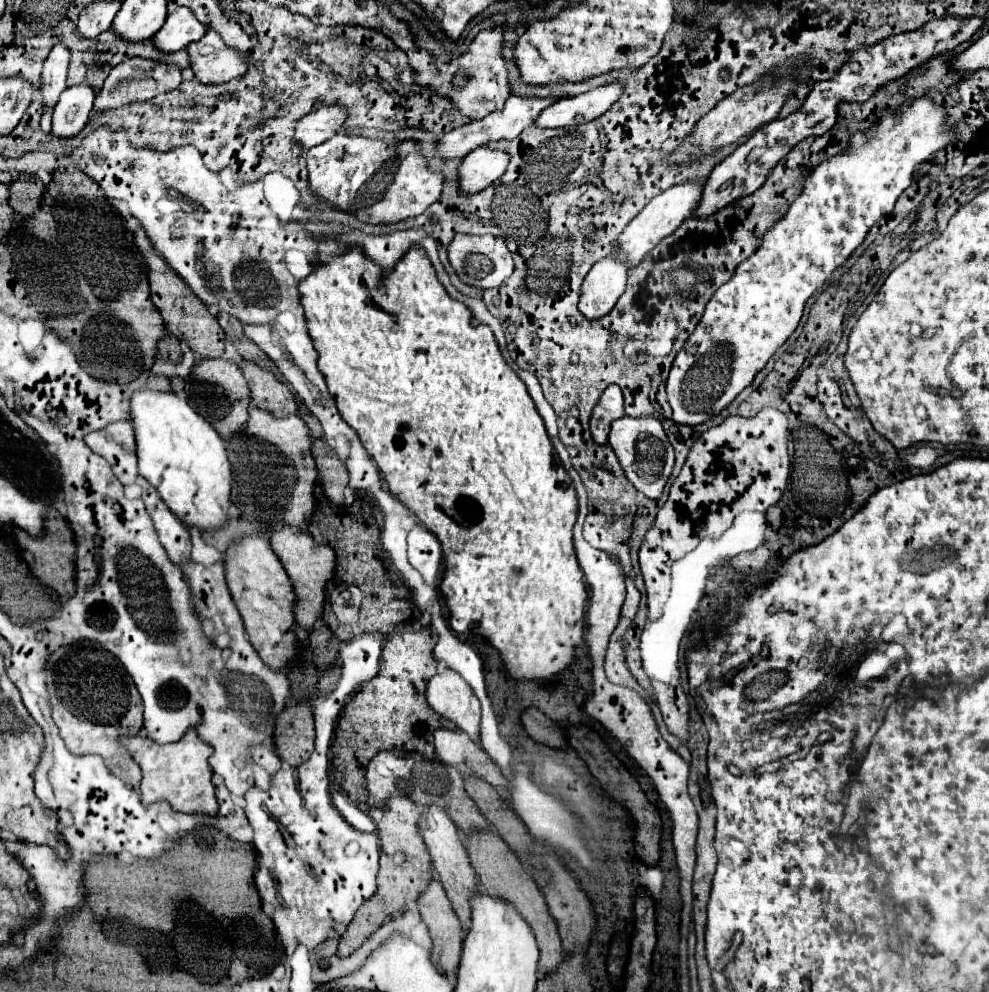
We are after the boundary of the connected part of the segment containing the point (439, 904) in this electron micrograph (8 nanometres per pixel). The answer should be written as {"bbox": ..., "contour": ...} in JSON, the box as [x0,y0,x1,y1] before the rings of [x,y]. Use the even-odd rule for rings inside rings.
{"bbox":[417,880,465,972],"contour":[[[431,880],[427,886],[427,892],[419,894],[417,904],[419,904],[421,918],[427,924],[431,938],[433,938],[431,960],[443,972],[457,970],[465,932],[461,928],[461,922],[451,906],[441,882]]]}

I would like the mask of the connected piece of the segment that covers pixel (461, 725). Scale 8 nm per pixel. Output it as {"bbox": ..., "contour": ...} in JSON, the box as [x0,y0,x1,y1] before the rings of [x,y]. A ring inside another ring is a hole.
{"bbox":[427,666,481,742],"contour":[[[439,666],[437,674],[427,682],[427,702],[429,706],[453,720],[459,730],[467,732],[471,740],[479,742],[479,720],[481,720],[481,702],[475,698],[471,686],[455,674],[455,670],[447,670],[447,666]]]}

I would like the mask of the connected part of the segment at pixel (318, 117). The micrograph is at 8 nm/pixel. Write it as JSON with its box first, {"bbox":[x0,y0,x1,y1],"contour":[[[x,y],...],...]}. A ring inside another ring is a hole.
{"bbox":[295,104,347,148],"contour":[[[339,104],[331,106],[321,106],[319,110],[307,114],[303,120],[297,122],[295,128],[295,140],[303,148],[319,146],[325,140],[333,138],[345,124],[347,120],[347,110]]]}

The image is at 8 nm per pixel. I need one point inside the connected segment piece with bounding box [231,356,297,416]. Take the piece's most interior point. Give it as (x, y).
(267, 392)

